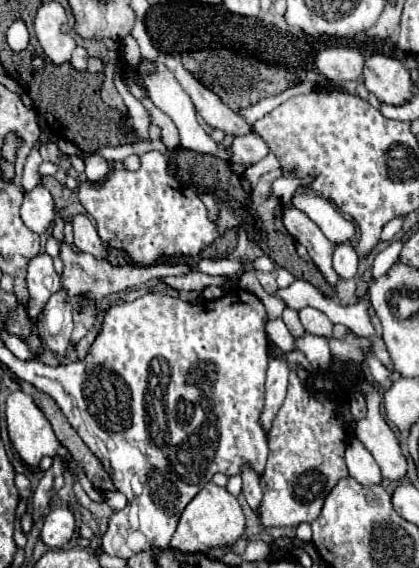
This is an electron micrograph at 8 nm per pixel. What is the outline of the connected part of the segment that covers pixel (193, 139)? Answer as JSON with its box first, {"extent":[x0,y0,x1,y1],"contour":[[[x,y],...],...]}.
{"extent":[139,61,247,175],"contour":[[[143,61],[143,63],[139,65],[139,69],[149,73],[149,75],[145,77],[145,85],[147,85],[147,91],[149,91],[149,95],[151,95],[151,101],[153,101],[153,103],[163,111],[163,113],[167,113],[167,115],[173,119],[173,123],[177,125],[179,135],[181,135],[181,147],[191,149],[191,151],[195,151],[195,153],[205,153],[205,155],[221,157],[221,159],[225,159],[225,161],[231,165],[233,173],[237,173],[237,175],[241,175],[241,173],[247,169],[247,165],[231,163],[227,147],[225,147],[225,149],[219,149],[219,147],[217,147],[217,143],[215,143],[215,141],[213,141],[213,139],[211,139],[211,137],[201,129],[201,125],[199,125],[199,123],[197,123],[197,119],[195,119],[195,107],[193,107],[193,103],[191,103],[189,95],[183,91],[183,87],[175,81],[173,73],[171,73],[171,71],[167,71],[167,69],[165,69],[165,65],[163,65],[161,61],[157,61],[157,63]]]}

